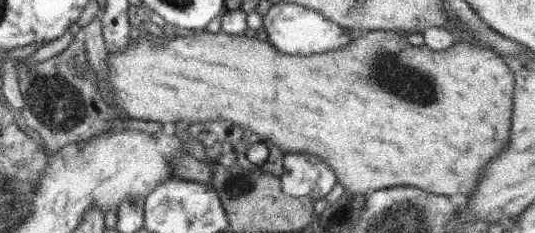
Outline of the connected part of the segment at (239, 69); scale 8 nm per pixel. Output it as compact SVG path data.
M150 26L149 33L141 31L140 37L141 39L137 43L129 43L122 52L111 52L108 56L109 82L111 84L98 76L95 78L96 72L92 70L88 60L86 60L86 66L76 66L76 71L80 75L92 78L103 98L109 98L107 92L103 96L103 88L107 90L113 86L111 94L117 100L117 104L127 112L129 118L155 122L175 122L175 120L181 119L187 123L224 118L241 128L265 137L285 153L317 155L329 165L329 168L336 174L338 182L348 192L368 194L368 191L372 192L391 186L415 186L415 188L429 190L433 194L443 194L443 196L451 196L451 194L471 196L476 189L477 182L483 176L487 162L491 158L495 158L499 152L503 152L505 146L509 144L511 112L513 112L514 105L514 74L507 66L503 56L491 48L473 43L473 41L457 40L455 44L451 45L451 48L437 51L427 45L421 47L411 45L402 33L396 31L371 30L354 35L350 43L339 50L305 56L296 54L294 57L292 54L279 52L270 42L259 41L255 37L247 37L244 34L229 34L223 31L213 34L204 29L195 35L179 36L169 40L167 35L165 37L163 34L159 35L159 31Z

